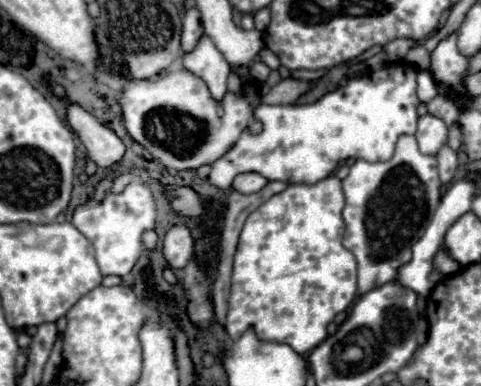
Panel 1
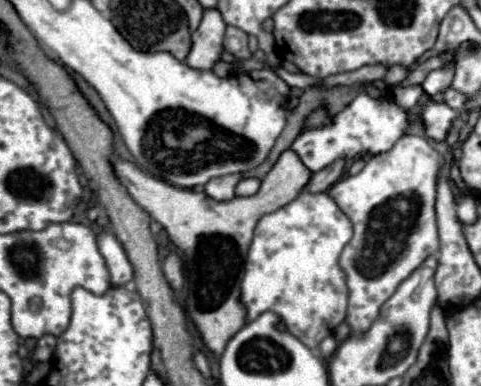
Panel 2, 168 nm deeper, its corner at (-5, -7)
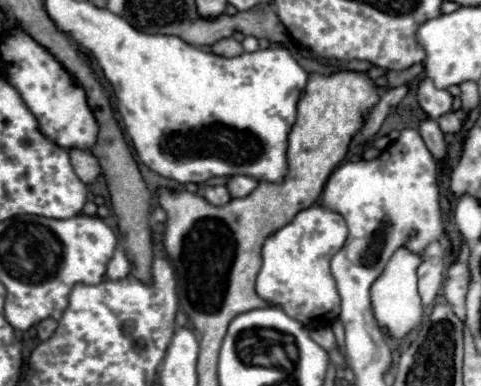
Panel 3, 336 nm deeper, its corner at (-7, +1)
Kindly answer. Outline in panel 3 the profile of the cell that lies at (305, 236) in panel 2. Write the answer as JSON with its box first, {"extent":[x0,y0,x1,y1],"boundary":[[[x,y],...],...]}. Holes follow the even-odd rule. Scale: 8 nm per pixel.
{"extent":[257,204,347,328],"boundary":[[[313,204],[295,214],[295,218],[275,230],[261,248],[261,270],[257,274],[257,294],[273,306],[279,306],[287,316],[299,320],[307,328],[331,326],[341,312],[335,278],[329,270],[331,256],[341,250],[347,240],[347,224],[339,212]]]}

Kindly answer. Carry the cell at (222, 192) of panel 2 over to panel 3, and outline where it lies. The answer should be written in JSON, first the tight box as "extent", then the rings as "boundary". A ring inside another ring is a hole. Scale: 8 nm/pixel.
{"extent":[203,186,231,204],"boundary":[[[207,186],[203,196],[211,202],[211,204],[227,204],[231,200],[231,196],[227,196],[227,188],[225,186]]]}

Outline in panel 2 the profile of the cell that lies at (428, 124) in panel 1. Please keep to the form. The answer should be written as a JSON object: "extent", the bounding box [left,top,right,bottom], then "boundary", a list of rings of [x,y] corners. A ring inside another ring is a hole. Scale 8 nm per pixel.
{"extent":[421,98,457,140],"boundary":[[[431,98],[421,110],[421,120],[425,124],[427,136],[433,140],[445,140],[455,116],[457,112],[453,108],[449,108],[445,102],[435,102]]]}

